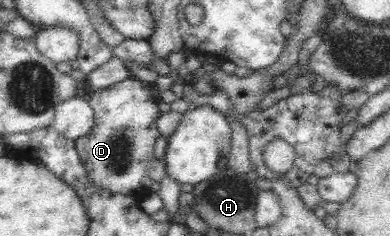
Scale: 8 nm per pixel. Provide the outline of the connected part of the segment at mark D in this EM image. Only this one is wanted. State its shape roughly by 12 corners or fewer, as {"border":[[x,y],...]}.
{"border":[[132,77],[88,93],[74,145],[95,189],[138,200],[158,159],[157,93]]}

